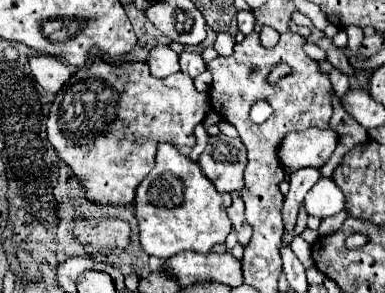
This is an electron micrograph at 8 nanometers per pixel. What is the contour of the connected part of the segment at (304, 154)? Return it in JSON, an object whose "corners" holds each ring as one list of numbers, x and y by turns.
{"corners":[[331,127,289,133,289,137,281,143,281,161,289,171,297,171,301,167,321,167,335,151,339,137,341,135]]}

